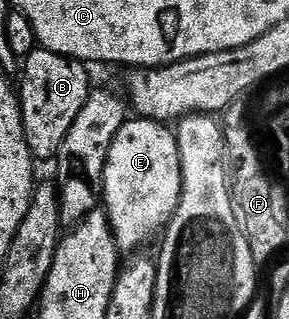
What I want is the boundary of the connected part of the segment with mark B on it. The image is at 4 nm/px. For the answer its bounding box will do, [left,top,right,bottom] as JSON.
[18,46,94,160]

